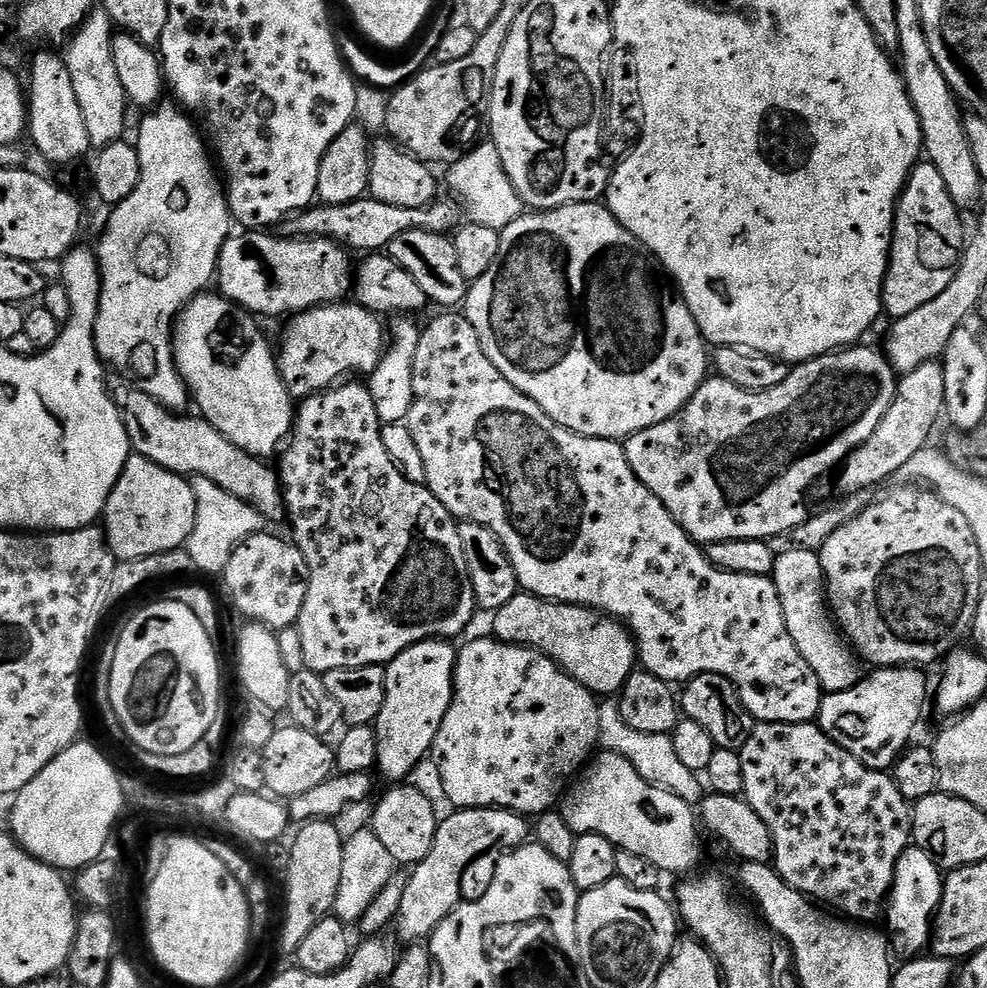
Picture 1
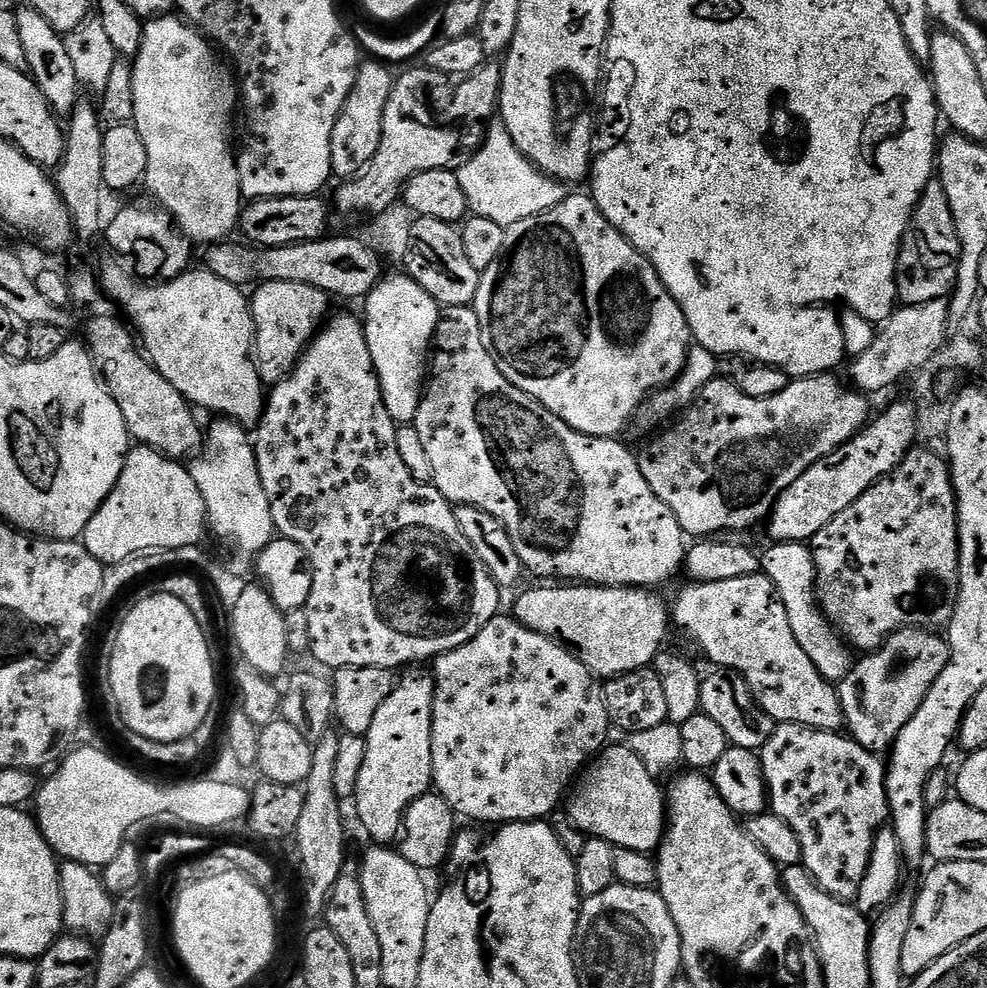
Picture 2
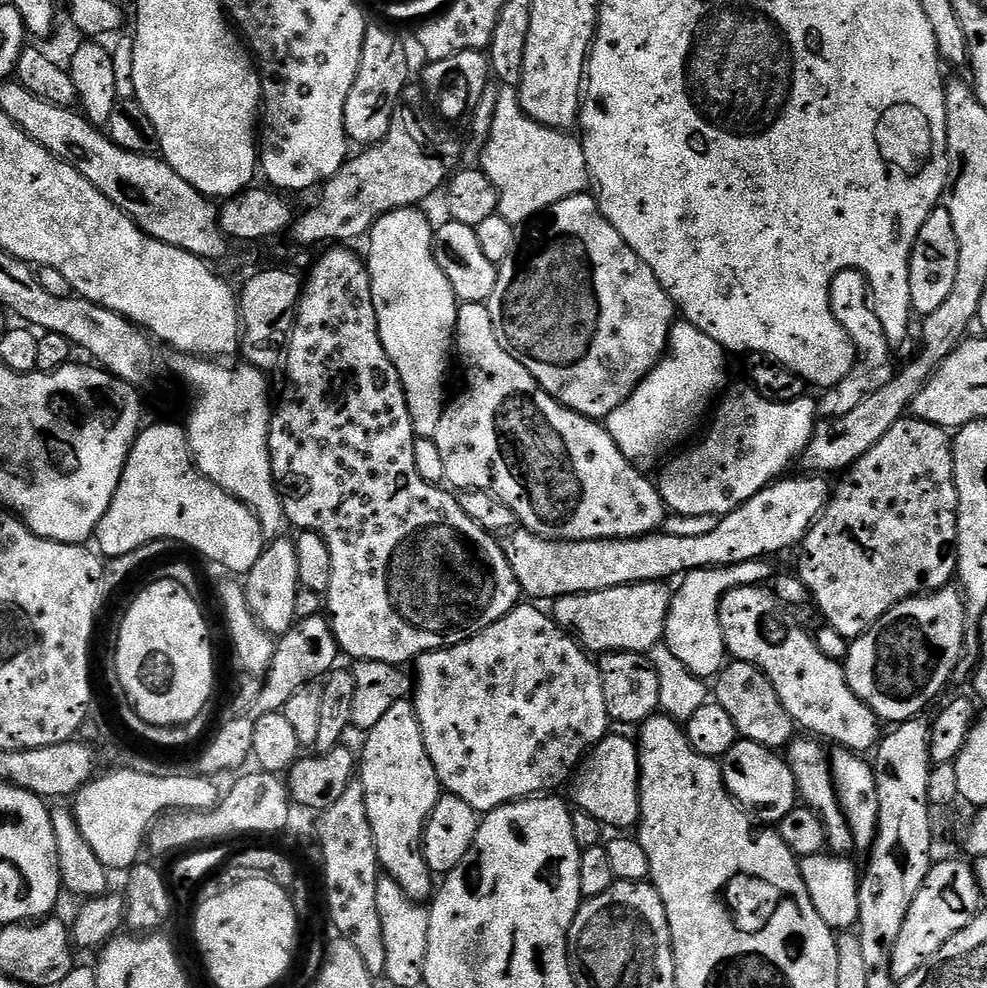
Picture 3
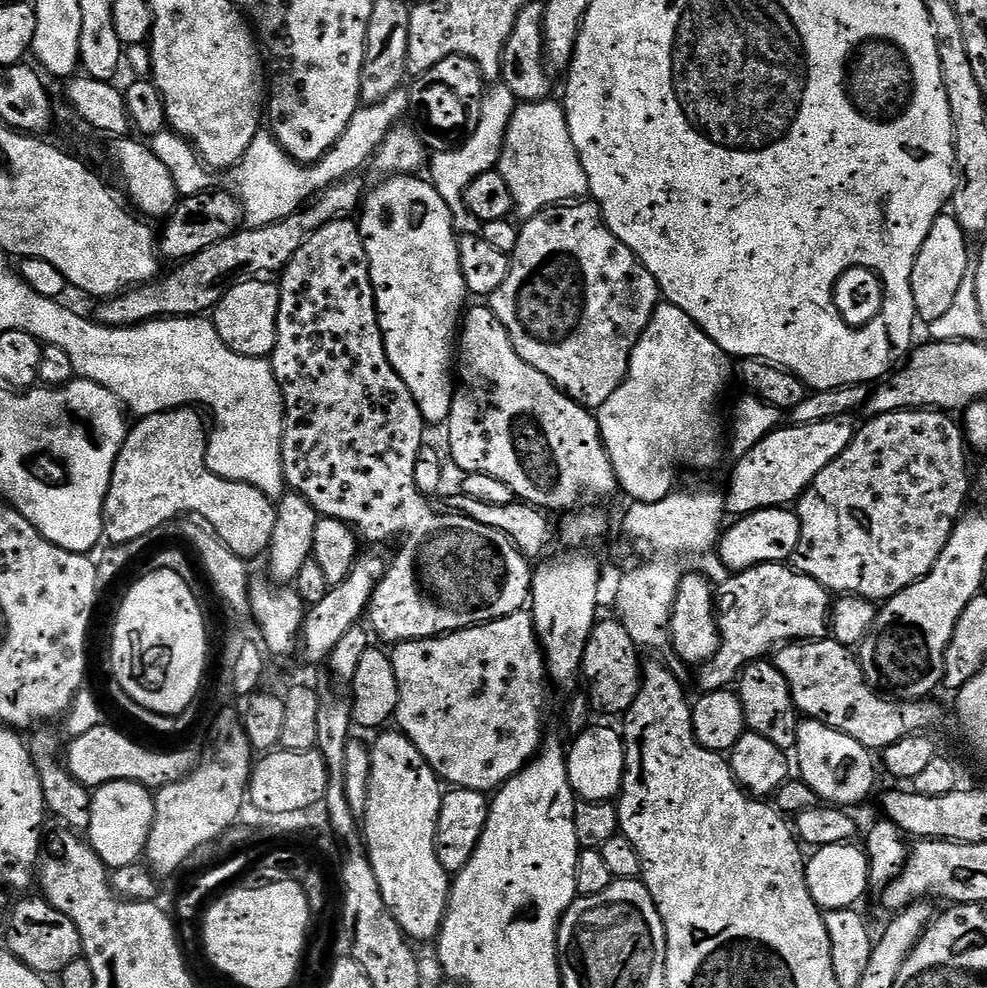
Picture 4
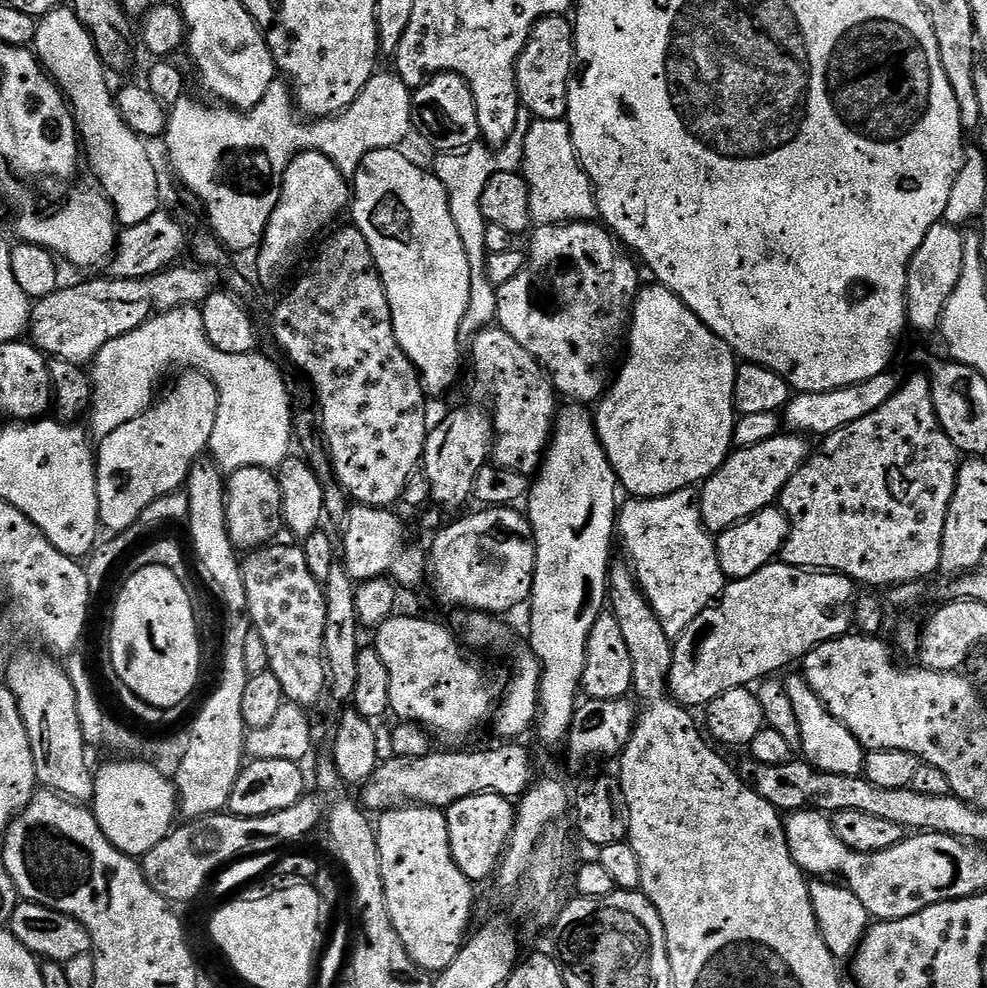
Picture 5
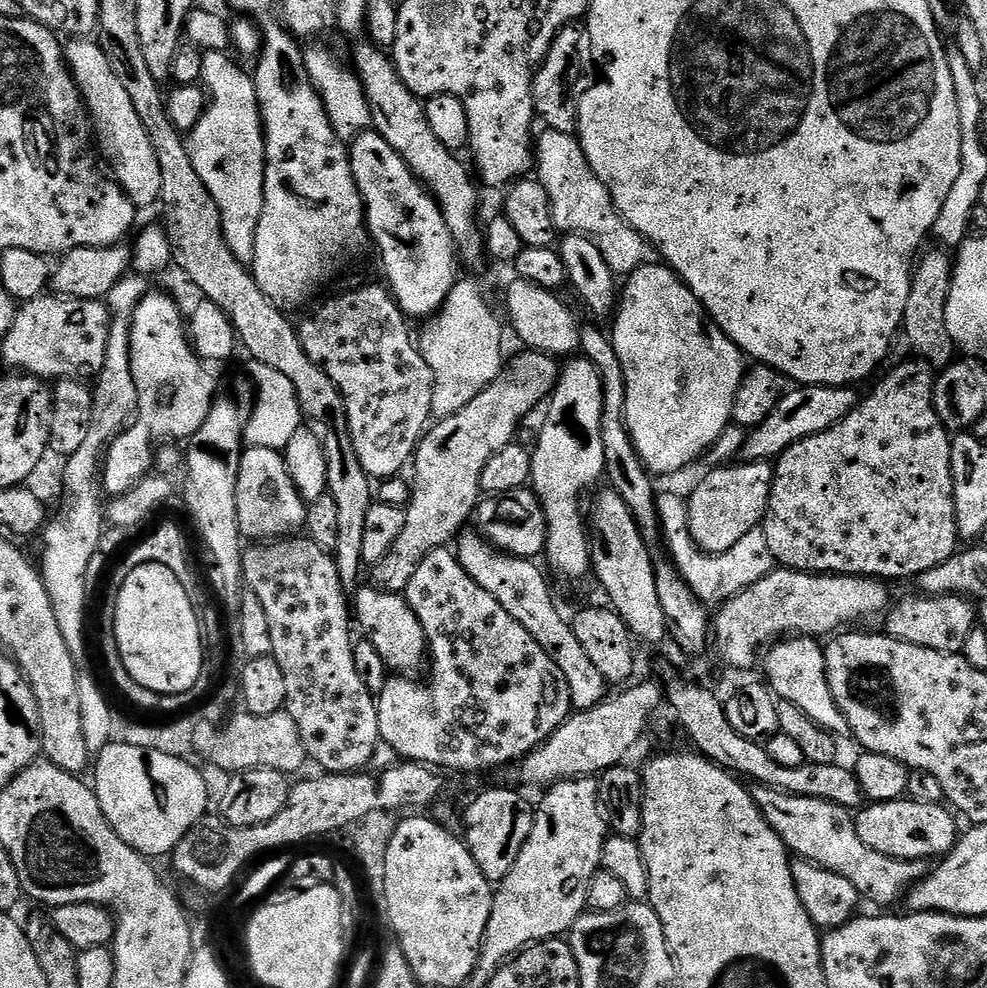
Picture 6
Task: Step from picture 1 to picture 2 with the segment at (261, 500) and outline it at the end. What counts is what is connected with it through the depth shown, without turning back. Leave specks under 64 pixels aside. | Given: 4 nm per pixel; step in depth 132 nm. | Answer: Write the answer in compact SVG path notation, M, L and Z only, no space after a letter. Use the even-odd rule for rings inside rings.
M96 316L88 324L86 347L98 369L103 387L118 402L128 435L137 445L158 450L171 460L183 461L191 452L202 448L202 428L196 425L197 413L183 394L174 390L166 378L138 347L138 340L112 316Z

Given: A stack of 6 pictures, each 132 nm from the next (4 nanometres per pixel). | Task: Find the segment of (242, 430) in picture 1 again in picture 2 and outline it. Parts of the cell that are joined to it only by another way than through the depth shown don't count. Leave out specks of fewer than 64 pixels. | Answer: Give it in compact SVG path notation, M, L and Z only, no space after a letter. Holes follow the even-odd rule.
M108 264L104 268L104 274L101 273L100 280L102 283L102 292L105 297L108 296L112 300L117 300L124 307L124 312L130 319L136 323L135 331L138 333L139 339L142 341L143 351L149 360L152 361L162 378L166 378L166 382L170 382L170 386L174 386L174 390L178 390L183 394L185 400L197 409L205 408L208 412L216 412L217 417L231 418L238 424L245 426L255 426L260 422L260 416L264 412L264 402L266 399L265 385L260 382L260 373L256 370L256 361L254 356L254 345L256 343L256 335L254 334L254 322L252 321L252 305L247 295L243 296L241 289L235 284L226 282L222 278L218 278L213 272L201 270L189 270L181 276L175 276L172 280L160 280L156 284L143 284L140 280L135 280L126 269L120 264Z

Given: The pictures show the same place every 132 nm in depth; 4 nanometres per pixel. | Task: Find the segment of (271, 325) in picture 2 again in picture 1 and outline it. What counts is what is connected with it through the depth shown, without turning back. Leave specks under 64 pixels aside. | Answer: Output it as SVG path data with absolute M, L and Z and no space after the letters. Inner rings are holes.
M341 302L339 304L319 304L316 308L308 308L297 312L287 321L288 329L284 332L284 341L278 344L278 363L280 377L293 401L305 400L307 396L315 396L324 392L348 376L357 372L357 377L371 377L372 371L380 365L386 351L386 324L377 313L366 310L359 302Z

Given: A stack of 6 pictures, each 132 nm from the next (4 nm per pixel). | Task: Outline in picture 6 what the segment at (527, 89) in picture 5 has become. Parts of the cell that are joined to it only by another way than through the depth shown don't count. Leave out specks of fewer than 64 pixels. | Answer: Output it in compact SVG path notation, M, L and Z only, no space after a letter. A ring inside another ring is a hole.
M573 22L566 25L556 35L546 58L536 69L536 77L532 80L532 97L534 98L537 117L541 121L544 119L543 127L545 129L562 134L573 134L577 131L580 105L568 85L583 74L584 53L586 56L591 48L592 43L590 42L587 23Z

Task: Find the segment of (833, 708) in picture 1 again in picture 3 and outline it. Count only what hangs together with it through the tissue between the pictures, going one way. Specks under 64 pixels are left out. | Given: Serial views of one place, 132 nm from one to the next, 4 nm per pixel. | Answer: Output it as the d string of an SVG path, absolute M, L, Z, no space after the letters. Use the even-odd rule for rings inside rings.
M949 586L939 588L936 592L929 592L919 596L912 596L908 600L903 600L901 604L896 604L883 618L872 627L867 628L857 640L851 641L848 645L848 654L843 661L844 673L846 674L846 682L850 686L850 690L854 690L854 694L858 694L858 698L866 705L870 706L870 710L876 716L876 719L881 722L887 722L889 725L895 726L903 724L905 720L911 720L919 717L920 712L944 687L948 684L948 679L951 681L956 675L956 667L960 664L961 656L965 655L964 648L964 624L966 625L966 617L964 614L964 598L963 595L955 587Z

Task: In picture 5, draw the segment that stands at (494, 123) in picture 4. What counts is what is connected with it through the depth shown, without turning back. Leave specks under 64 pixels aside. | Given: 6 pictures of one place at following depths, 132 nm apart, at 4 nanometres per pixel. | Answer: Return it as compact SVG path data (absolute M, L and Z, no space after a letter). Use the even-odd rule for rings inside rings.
M481 142L472 148L466 148L463 152L445 152L435 157L436 161L430 165L431 171L440 179L442 186L448 191L448 205L450 206L450 214L454 218L454 222L460 231L460 237L464 240L464 249L468 255L470 262L470 270L472 271L472 289L470 290L470 306L466 310L466 318L460 327L461 333L475 334L489 327L496 320L496 290L497 285L488 279L488 258L489 251L486 248L486 230L488 224L482 214L482 190L486 190L486 182L490 182L490 178L495 172L501 171L502 164L496 161L496 156L489 145Z

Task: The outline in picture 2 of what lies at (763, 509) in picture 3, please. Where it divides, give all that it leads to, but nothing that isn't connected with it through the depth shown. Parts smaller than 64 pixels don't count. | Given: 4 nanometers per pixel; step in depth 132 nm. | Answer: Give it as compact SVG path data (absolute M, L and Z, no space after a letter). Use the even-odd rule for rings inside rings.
M911 399L892 404L880 417L860 429L840 448L835 448L826 458L814 462L798 482L794 482L780 495L772 507L772 515L766 521L773 541L781 544L810 542L846 506L854 506L870 486L874 486L883 476L888 476L900 463L907 452L912 451L918 440L917 406Z

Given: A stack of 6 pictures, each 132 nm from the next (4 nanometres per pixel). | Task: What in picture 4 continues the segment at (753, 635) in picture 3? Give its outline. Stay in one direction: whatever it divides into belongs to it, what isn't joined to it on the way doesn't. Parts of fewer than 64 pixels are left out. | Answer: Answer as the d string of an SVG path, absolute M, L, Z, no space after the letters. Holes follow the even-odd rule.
M834 638L793 642L775 653L774 662L790 686L797 709L807 719L823 720L870 750L883 750L902 738L923 733L940 716L927 699L898 700L881 694L864 677L857 653Z

